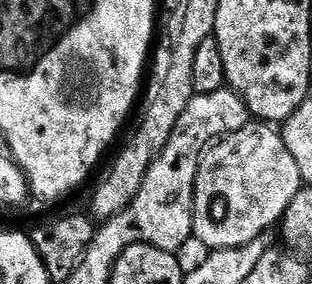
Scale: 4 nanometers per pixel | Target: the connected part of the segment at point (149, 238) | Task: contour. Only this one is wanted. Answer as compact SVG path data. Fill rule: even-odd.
M222 87L204 95L193 95L163 153L147 170L138 196L124 214L116 216L116 229L109 231L105 243L109 247L127 248L132 244L148 244L177 254L194 227L196 181L201 159L221 139L240 131L251 121L252 116L244 99L231 88Z

